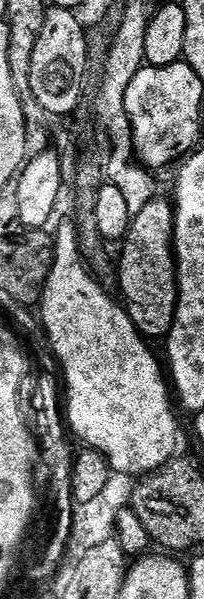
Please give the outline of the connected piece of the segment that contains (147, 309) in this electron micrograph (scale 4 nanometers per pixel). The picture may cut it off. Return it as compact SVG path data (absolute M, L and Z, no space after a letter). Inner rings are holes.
M156 197L149 205L131 220L131 227L126 238L122 240L121 255L117 257L117 286L123 290L125 310L131 316L136 331L148 340L162 340L171 331L175 320L175 307L179 303L179 288L177 286L177 264L175 261L175 208L170 198Z

